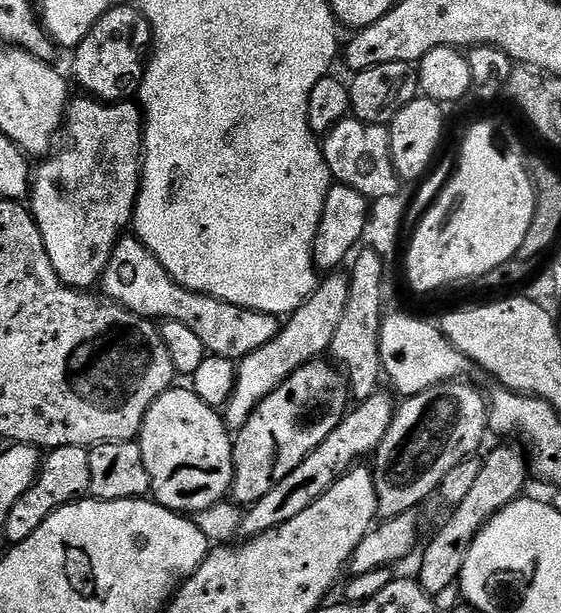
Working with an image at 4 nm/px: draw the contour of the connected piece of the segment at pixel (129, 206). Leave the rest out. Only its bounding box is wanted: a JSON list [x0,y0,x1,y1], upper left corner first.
[29,97,143,289]

